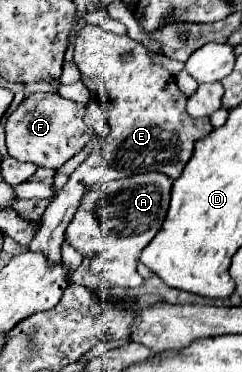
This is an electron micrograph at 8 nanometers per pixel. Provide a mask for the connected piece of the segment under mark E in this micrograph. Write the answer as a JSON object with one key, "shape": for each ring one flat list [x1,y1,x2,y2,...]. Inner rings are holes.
{"shape":[[85,24,75,36,75,64,85,76,97,76,103,82,99,102,109,114,111,134,103,138,101,148,91,150,87,160,69,176,69,182,51,198,29,250,41,252,51,264,61,262,61,244,65,230,73,220,77,204,85,190,97,182,109,182,141,172,163,172,177,180,193,156,195,142,205,138,213,128,209,118,197,120,187,114,187,98,179,90,175,78,159,64,155,64,145,46,133,42,129,36,115,36,101,26],[131,52,131,56,123,56]]}

